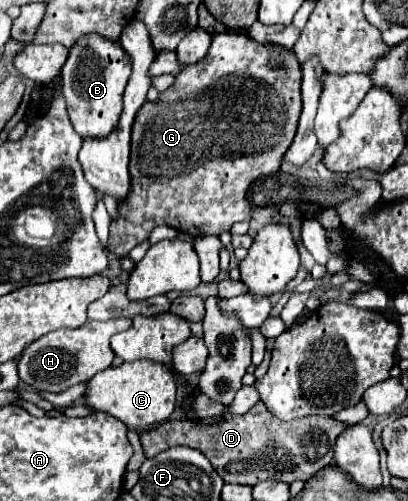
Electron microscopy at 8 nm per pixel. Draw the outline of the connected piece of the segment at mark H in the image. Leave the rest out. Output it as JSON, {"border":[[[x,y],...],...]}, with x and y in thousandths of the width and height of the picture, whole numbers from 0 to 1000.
{"border":[[[289,633],[270,641],[216,641],[191,657],[142,657],[113,665],[93,681],[83,681],[44,721],[49,756],[93,776],[93,780],[157,780],[196,760],[221,760],[235,745],[265,737],[279,717],[279,701],[270,697],[270,673],[279,665],[309,661],[324,649],[324,637]]]}

